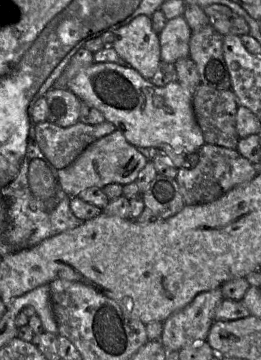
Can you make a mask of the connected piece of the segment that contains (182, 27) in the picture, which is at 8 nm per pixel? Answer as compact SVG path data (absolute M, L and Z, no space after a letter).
M183 16L167 20L158 36L162 61L174 64L178 59L189 57L192 30Z

